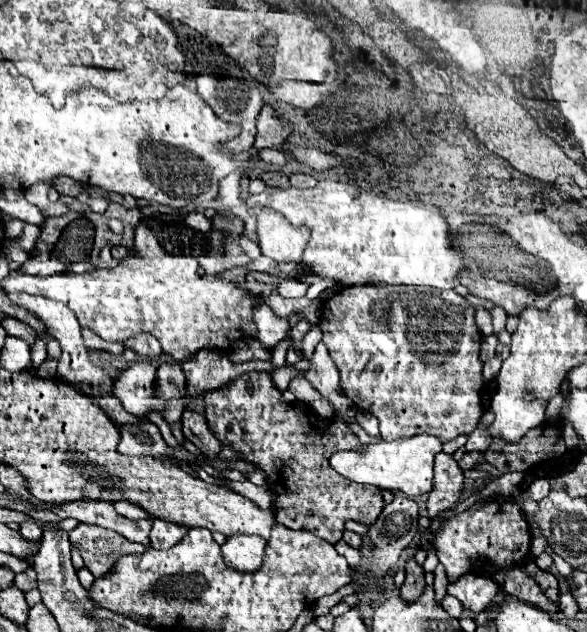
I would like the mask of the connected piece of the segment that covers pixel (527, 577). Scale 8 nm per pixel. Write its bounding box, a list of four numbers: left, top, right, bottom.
[486,558,560,616]

